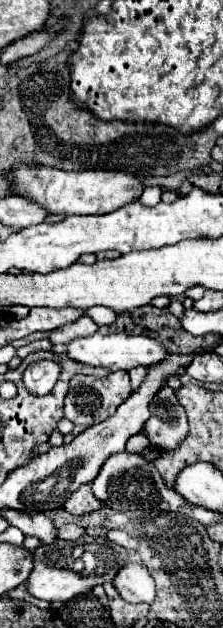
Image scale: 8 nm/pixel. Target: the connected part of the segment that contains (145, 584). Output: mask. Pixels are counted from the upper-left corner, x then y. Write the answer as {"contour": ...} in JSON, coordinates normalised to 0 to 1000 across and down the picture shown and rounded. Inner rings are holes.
{"contour":[[[583,893],[511,922],[511,935],[574,960],[682,960],[700,951],[691,922],[637,896]]]}

